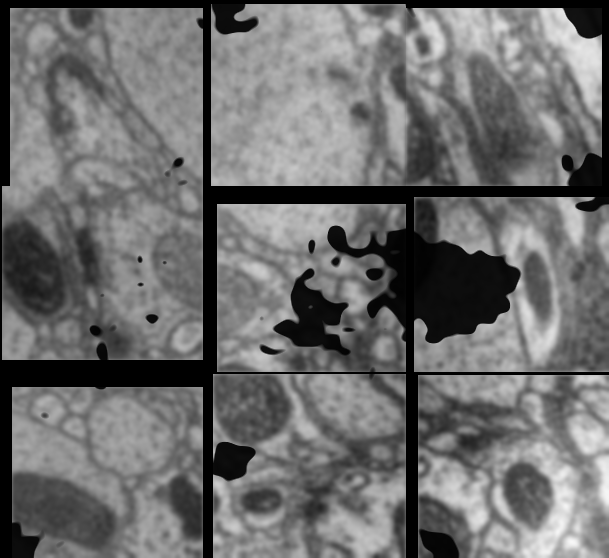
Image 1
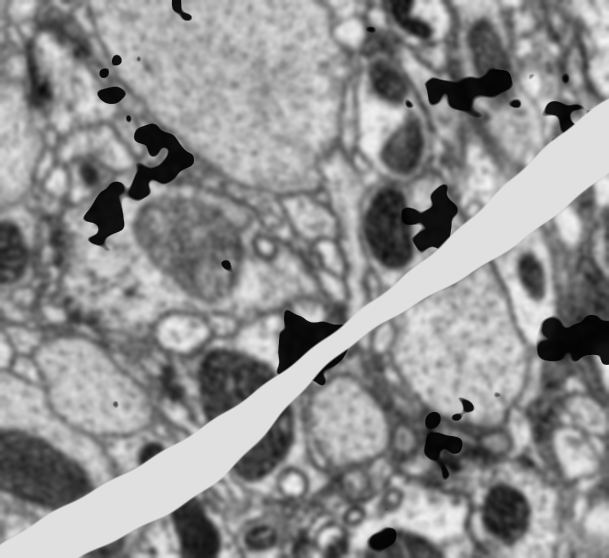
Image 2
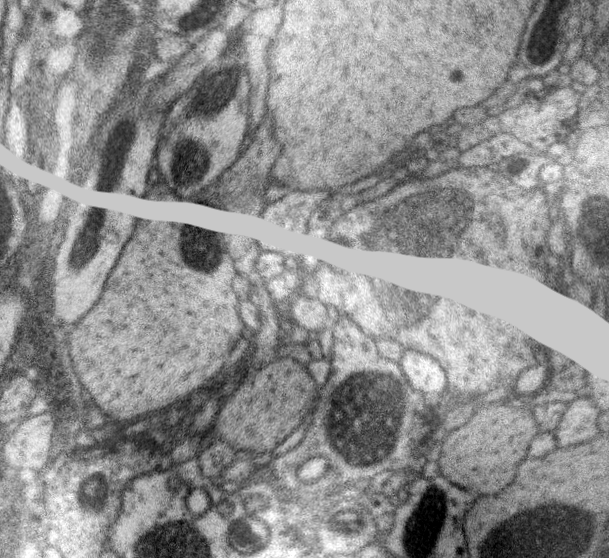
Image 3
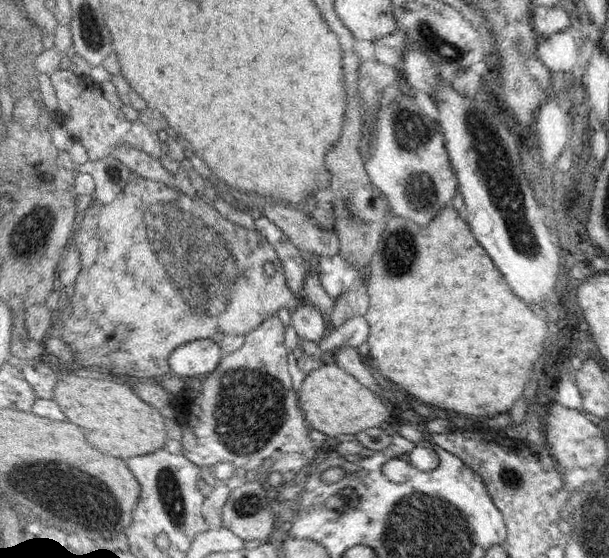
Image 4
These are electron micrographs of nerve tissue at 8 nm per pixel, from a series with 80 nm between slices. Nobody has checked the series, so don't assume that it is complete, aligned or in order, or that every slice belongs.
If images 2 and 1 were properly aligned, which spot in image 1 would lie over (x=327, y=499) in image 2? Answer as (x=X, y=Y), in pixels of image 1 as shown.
(x=348, y=465)

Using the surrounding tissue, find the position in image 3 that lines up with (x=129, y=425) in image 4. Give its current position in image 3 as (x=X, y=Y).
(x=471, y=453)

